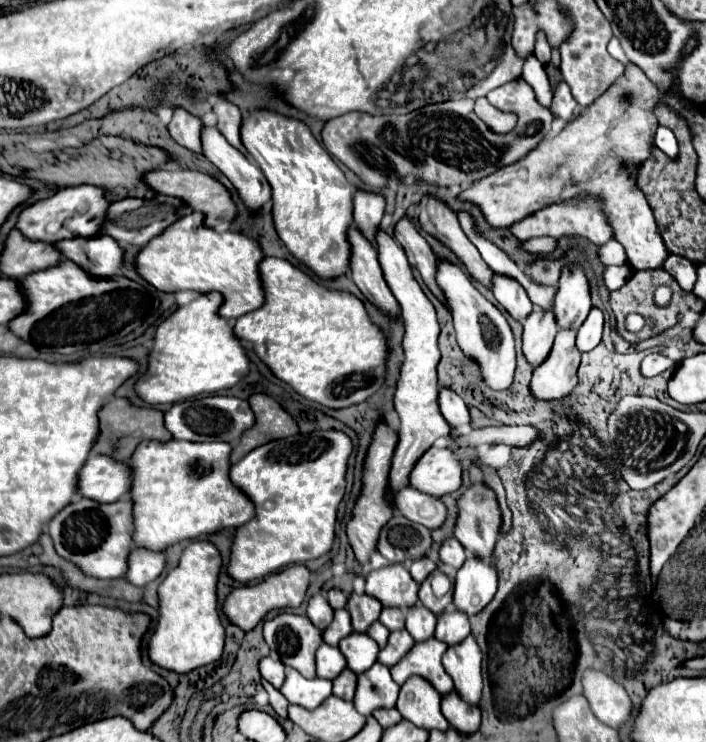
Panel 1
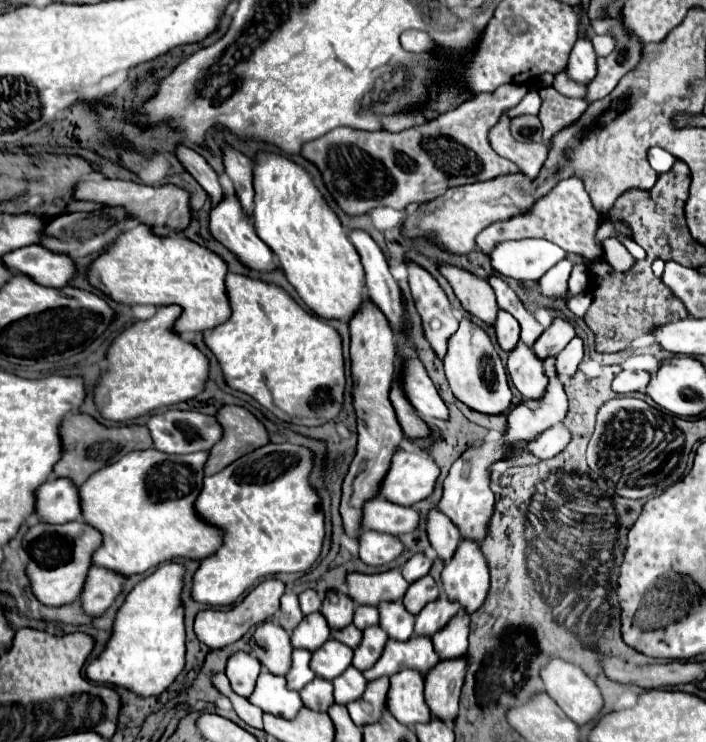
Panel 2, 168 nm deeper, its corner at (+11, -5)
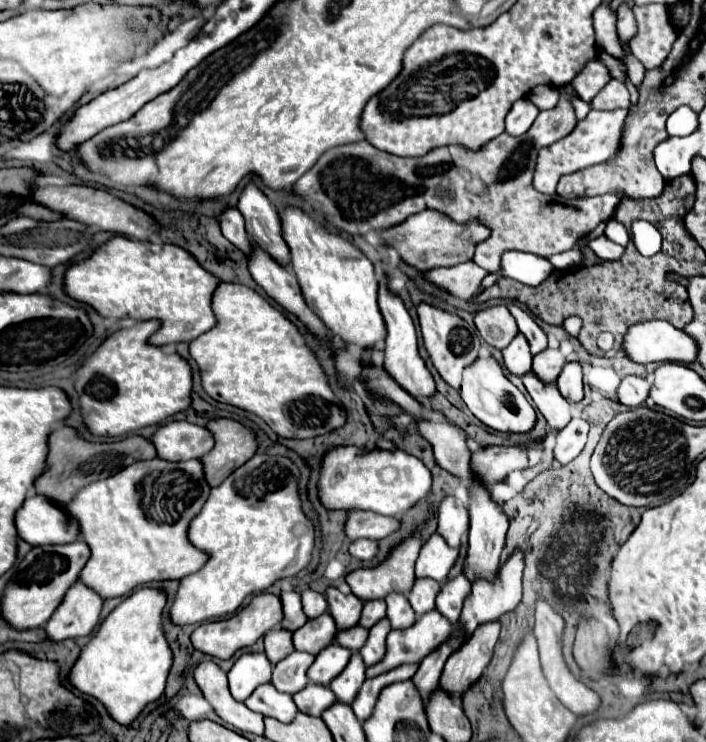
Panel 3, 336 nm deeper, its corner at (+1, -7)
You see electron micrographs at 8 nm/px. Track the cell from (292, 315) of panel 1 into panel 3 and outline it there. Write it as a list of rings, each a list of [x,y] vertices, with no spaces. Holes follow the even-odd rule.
[[[220,283],[214,291],[210,307],[216,315],[216,325],[214,329],[194,339],[188,345],[188,351],[198,365],[202,389],[214,401],[258,415],[264,423],[270,425],[270,429],[278,437],[284,439],[308,439],[324,435],[346,423],[346,411],[340,407],[340,401],[328,387],[316,357],[306,347],[302,333],[296,329],[294,323],[286,319],[286,315],[280,309],[276,309],[254,289],[236,283]]]

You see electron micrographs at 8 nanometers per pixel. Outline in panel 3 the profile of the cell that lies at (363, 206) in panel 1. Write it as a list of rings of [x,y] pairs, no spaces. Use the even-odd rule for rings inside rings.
[[[382,285],[382,287],[380,287],[380,293],[378,293],[378,303],[380,303],[382,317],[384,317],[384,321],[386,321],[386,327],[388,327],[384,369],[390,371],[390,375],[394,375],[396,383],[402,385],[406,391],[410,391],[410,395],[414,395],[414,397],[432,397],[432,395],[436,393],[434,379],[432,379],[430,371],[426,369],[422,357],[418,355],[416,329],[414,329],[412,317],[410,317],[410,313],[406,311],[402,299],[400,299],[398,295],[392,295],[392,293]]]

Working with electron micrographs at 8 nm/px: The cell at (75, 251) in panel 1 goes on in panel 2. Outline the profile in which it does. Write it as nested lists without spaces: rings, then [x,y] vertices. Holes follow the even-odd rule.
[[[28,245],[24,249],[16,249],[14,253],[6,253],[2,261],[24,275],[30,275],[34,281],[46,287],[66,287],[76,277],[76,263],[66,253],[54,253],[44,249],[42,245]]]

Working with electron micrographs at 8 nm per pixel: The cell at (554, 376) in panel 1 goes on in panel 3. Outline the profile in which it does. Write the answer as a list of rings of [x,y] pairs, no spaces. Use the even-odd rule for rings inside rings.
[[[486,447],[472,453],[472,469],[478,479],[486,483],[486,489],[492,489],[496,479],[506,477],[514,469],[528,467],[528,449],[526,447]]]

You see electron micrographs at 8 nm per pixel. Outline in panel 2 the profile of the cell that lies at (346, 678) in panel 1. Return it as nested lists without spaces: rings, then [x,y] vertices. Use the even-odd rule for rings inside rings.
[[[316,677],[314,681],[310,681],[310,685],[300,689],[300,697],[304,705],[314,711],[328,711],[328,707],[334,705],[332,683],[322,677]]]

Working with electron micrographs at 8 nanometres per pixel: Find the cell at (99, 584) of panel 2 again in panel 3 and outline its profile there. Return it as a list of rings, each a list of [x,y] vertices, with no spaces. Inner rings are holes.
[[[80,581],[66,591],[62,603],[54,611],[52,619],[44,625],[46,639],[58,643],[72,637],[86,637],[98,625],[102,609],[102,597]]]

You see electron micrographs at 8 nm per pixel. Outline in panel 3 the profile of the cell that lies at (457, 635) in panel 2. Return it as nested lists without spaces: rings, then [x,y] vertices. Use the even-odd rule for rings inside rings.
[[[514,549],[512,555],[506,561],[500,563],[498,575],[496,575],[494,581],[484,581],[484,579],[474,579],[472,581],[472,591],[466,597],[466,603],[464,603],[464,609],[462,609],[462,615],[460,615],[462,617],[460,623],[466,629],[466,637],[470,637],[472,631],[480,623],[500,619],[500,615],[512,611],[520,603],[520,597],[522,597],[522,569],[524,569],[524,553],[520,549]]]

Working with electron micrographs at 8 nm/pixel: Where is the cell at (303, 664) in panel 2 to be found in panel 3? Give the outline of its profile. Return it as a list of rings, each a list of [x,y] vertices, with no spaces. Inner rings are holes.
[[[292,651],[286,659],[282,659],[282,663],[278,663],[274,667],[270,683],[278,691],[294,695],[296,691],[300,691],[308,685],[306,671],[312,665],[312,661],[314,661],[314,655],[302,653],[302,651]]]

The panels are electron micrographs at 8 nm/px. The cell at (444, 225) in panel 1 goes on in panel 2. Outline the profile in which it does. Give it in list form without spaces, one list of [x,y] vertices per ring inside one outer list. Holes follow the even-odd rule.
[[[440,263],[438,269],[448,279],[456,297],[460,299],[462,307],[468,313],[472,313],[474,317],[478,317],[486,323],[496,321],[498,305],[496,305],[494,289],[488,285],[486,279],[480,279],[478,275],[474,275],[470,271],[456,267],[456,265],[448,265],[448,263]]]

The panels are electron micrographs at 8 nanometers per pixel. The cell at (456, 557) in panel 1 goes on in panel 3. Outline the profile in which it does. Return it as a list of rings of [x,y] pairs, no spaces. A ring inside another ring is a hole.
[[[444,497],[438,507],[438,533],[450,547],[460,547],[468,531],[468,509],[456,497]]]

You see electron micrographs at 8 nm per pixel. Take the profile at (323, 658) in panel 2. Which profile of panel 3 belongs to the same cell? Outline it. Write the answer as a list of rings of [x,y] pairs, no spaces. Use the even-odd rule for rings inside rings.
[[[332,643],[330,647],[326,647],[324,651],[320,651],[316,655],[316,661],[310,665],[308,669],[308,679],[310,683],[316,685],[328,685],[334,677],[338,677],[344,667],[350,661],[350,651],[344,647],[338,647],[336,643]]]

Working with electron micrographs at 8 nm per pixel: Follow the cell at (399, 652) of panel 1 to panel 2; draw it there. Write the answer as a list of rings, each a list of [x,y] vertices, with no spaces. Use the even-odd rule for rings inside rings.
[[[374,625],[370,629],[364,629],[364,639],[362,639],[360,647],[354,651],[352,665],[358,671],[370,669],[380,659],[386,641],[388,641],[388,635],[378,625]]]

